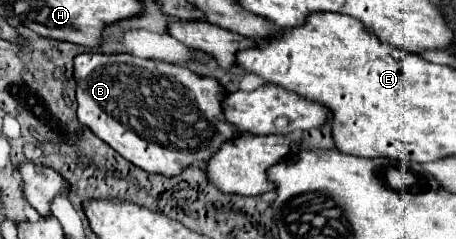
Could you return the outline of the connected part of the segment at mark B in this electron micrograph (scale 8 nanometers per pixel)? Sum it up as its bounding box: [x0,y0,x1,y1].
[74,53,236,177]

